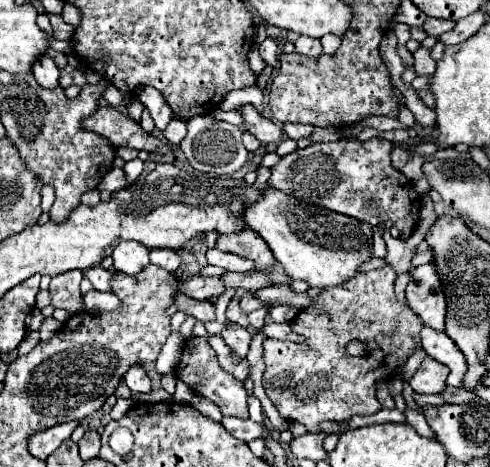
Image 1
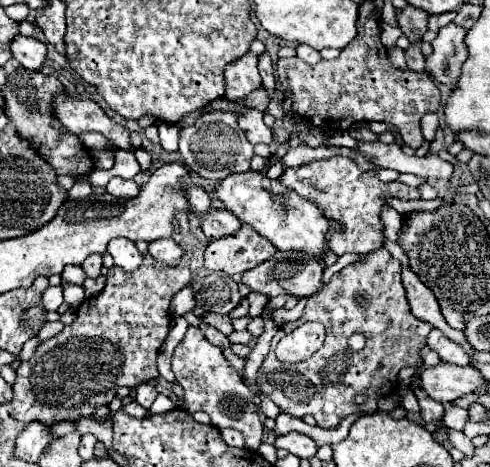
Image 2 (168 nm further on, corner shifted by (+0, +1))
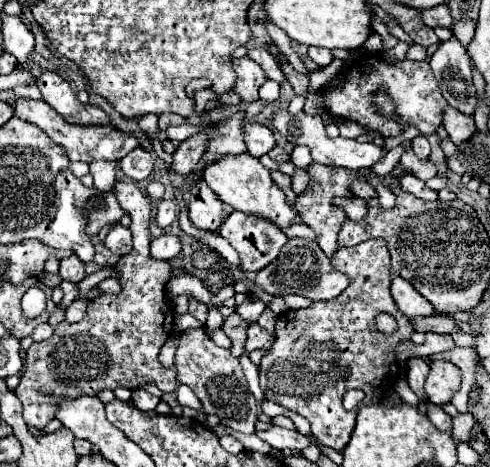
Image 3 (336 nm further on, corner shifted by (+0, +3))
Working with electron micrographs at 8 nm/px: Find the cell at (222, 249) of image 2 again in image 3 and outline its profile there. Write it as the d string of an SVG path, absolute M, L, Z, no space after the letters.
M234 211L218 231L240 255L242 271L260 271L274 261L288 237L266 219Z

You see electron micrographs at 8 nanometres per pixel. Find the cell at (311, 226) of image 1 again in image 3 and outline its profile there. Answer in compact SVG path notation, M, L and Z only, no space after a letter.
M236 155L236 157L220 159L214 165L204 167L202 179L220 197L220 201L232 205L234 209L238 209L246 215L256 215L256 217L268 219L280 231L290 229L294 225L294 219L298 217L298 211L286 201L286 193L272 181L270 171L252 155Z

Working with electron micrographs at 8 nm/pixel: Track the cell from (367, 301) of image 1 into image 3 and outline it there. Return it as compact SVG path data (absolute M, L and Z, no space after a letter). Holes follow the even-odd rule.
M370 239L356 247L342 247L334 253L330 259L332 267L336 271L342 271L344 275L352 277L352 287L344 291L344 295L338 295L330 301L312 301L310 307L298 309L298 311L286 311L276 321L276 339L274 345L266 351L260 363L260 387L264 391L264 397L268 401L274 401L310 421L312 435L338 451L342 451L350 439L350 433L354 429L354 421L358 415L358 409L346 411L342 407L342 397L348 389L362 389L366 393L364 405L380 403L380 399L392 389L392 385L398 379L398 361L396 361L396 347L400 341L410 339L412 323L406 315L400 315L396 301L392 299L390 285L392 285L392 265L390 265L390 253L384 243L384 239ZM378 313L390 313L398 321L398 329L394 335L382 335L378 333L374 319Z

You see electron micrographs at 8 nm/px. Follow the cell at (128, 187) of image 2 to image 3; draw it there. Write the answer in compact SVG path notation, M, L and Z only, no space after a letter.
M116 181L112 191L120 207L124 209L124 213L130 215L132 219L130 231L134 235L134 249L128 255L120 257L116 263L122 291L118 295L102 293L100 297L92 299L88 303L88 311L82 321L78 323L62 321L54 329L54 335L50 339L32 343L32 347L26 351L24 373L22 373L20 385L14 389L16 397L22 403L22 417L26 425L46 427L48 421L52 421L56 415L56 405L60 405L64 399L78 399L82 395L98 395L104 389L110 389L110 391L114 391L116 387L138 389L144 383L154 383L164 393L176 389L176 369L174 367L164 369L158 363L158 353L174 327L174 307L166 297L166 283L174 275L174 267L170 265L170 261L152 259L150 255L150 213L152 213L150 199L130 181Z

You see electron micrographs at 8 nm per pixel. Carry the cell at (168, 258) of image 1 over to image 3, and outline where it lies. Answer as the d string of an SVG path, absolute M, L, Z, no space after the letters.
M160 235L152 241L150 245L150 251L152 251L152 257L156 259L174 259L176 255L180 255L182 251L182 243L178 237L174 235Z

